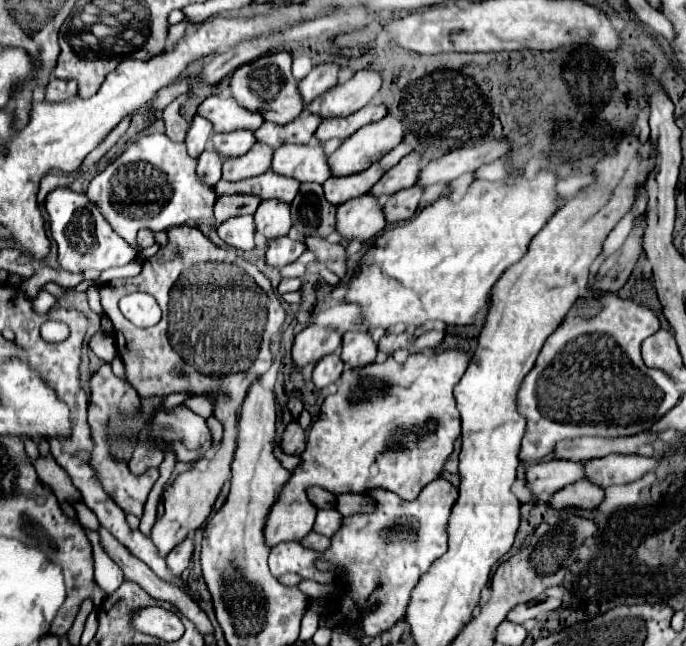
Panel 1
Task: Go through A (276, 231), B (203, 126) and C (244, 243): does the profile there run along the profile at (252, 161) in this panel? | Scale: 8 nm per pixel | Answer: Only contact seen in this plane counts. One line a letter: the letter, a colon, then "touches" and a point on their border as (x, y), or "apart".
A: apart
B: apart
C: apart

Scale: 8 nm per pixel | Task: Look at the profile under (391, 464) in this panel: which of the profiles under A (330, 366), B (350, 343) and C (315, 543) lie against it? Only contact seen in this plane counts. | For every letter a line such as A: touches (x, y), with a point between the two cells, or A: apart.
A: touches (339, 377)
B: touches (359, 367)
C: touches (305, 535)

